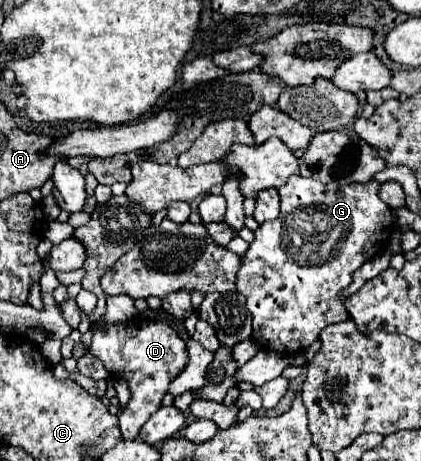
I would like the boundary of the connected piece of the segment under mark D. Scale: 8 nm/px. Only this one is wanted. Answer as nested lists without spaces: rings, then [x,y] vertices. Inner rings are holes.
[[[130,319],[118,325],[104,325],[94,331],[92,345],[88,349],[94,357],[98,357],[106,371],[118,379],[124,379],[130,387],[130,403],[118,415],[122,439],[136,439],[146,419],[158,411],[164,395],[168,393],[168,385],[184,371],[188,363],[186,341],[166,323],[148,321],[148,319]]]

